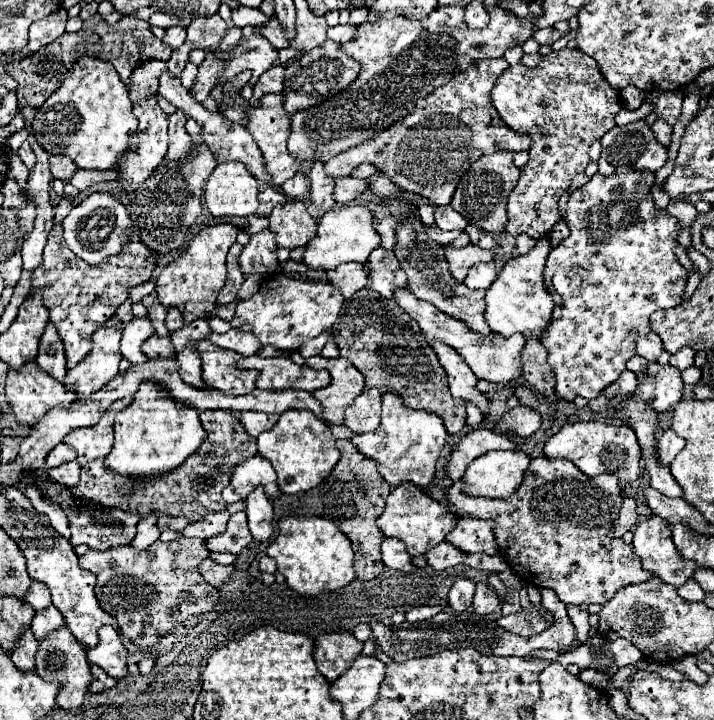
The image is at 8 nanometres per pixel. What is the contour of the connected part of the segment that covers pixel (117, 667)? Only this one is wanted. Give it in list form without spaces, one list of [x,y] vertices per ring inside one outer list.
[[[102,626],[100,634],[100,642],[96,648],[86,648],[88,654],[88,662],[100,666],[108,676],[116,678],[116,680],[124,680],[128,674],[128,650],[122,644],[118,632],[112,626]]]

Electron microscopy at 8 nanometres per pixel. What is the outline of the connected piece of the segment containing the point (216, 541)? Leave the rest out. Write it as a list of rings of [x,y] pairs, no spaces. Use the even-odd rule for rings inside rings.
[[[236,512],[228,520],[228,528],[224,534],[218,534],[214,538],[206,540],[206,548],[210,552],[232,552],[240,554],[248,544],[252,542],[252,534],[246,524],[246,514]]]

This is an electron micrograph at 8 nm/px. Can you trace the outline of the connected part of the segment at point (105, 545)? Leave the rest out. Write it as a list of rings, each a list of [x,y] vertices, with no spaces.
[[[38,470],[38,472],[30,472],[30,474],[24,474],[24,480],[20,482],[20,490],[24,490],[28,484],[36,482],[36,480],[48,480],[48,484],[44,484],[44,496],[50,498],[50,500],[56,500],[62,504],[64,512],[68,514],[68,520],[70,520],[70,530],[72,530],[72,538],[70,542],[74,546],[78,544],[86,544],[88,548],[92,550],[108,550],[108,548],[118,548],[118,546],[128,546],[132,542],[132,538],[136,536],[136,524],[140,520],[140,516],[136,514],[130,514],[130,512],[120,512],[120,510],[108,510],[108,508],[100,508],[100,506],[84,506],[82,508],[76,508],[74,506],[74,500],[70,498],[70,490],[68,488],[62,488],[60,484],[52,482],[46,474],[46,470]]]

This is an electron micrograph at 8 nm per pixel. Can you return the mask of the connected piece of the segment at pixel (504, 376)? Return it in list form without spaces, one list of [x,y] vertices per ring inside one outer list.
[[[398,288],[394,294],[394,300],[398,302],[400,308],[404,308],[404,312],[408,312],[418,324],[420,330],[426,338],[438,338],[442,342],[446,342],[448,346],[452,346],[462,358],[464,362],[472,368],[472,372],[480,378],[480,380],[488,380],[488,382],[510,382],[516,380],[522,374],[522,360],[520,360],[520,350],[524,348],[526,340],[520,334],[514,334],[510,338],[502,338],[498,334],[492,334],[492,342],[486,342],[484,336],[476,336],[476,332],[468,330],[464,322],[454,320],[452,316],[446,316],[444,312],[436,310],[432,304],[418,300],[408,288]]]

